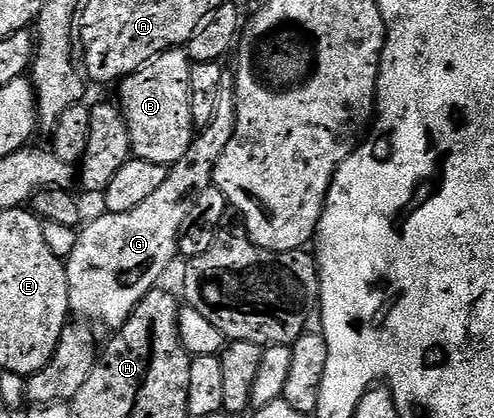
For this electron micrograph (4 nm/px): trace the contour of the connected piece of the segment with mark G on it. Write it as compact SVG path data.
M227 73L219 86L213 121L209 121L209 125L196 134L195 140L189 145L189 153L185 153L181 161L170 164L165 182L148 199L141 201L137 209L129 209L129 213L102 213L79 231L79 240L73 247L73 253L65 260L65 266L69 281L69 305L80 320L90 321L95 325L100 323L103 327L111 327L110 329L122 327L137 304L158 284L155 282L170 269L171 262L179 255L179 234L185 225L185 217L189 217L193 201L197 201L197 197L201 197L205 189L213 186L215 166L217 161L221 161L221 153L225 153L225 145L233 141L236 121L235 76Z

